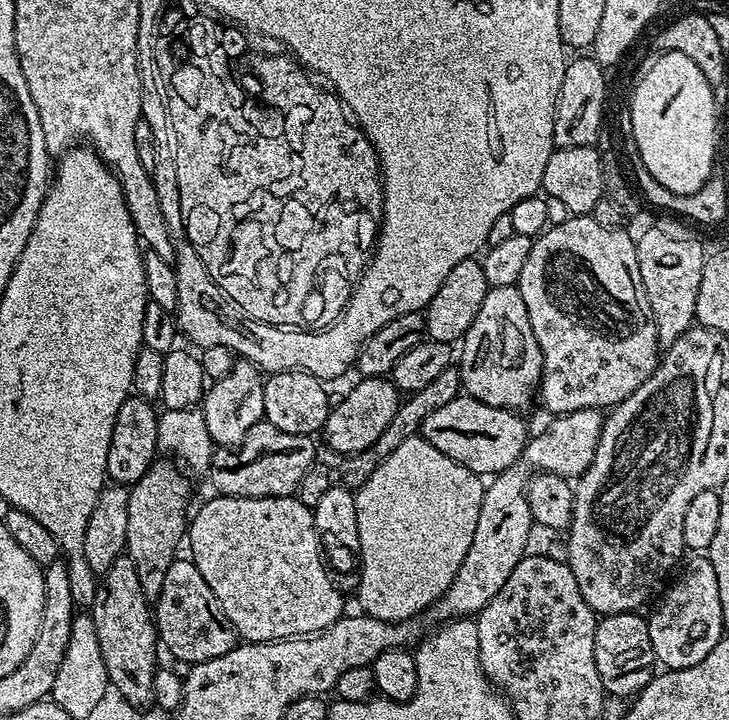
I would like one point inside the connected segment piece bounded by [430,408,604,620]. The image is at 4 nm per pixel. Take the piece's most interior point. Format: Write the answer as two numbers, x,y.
566,448

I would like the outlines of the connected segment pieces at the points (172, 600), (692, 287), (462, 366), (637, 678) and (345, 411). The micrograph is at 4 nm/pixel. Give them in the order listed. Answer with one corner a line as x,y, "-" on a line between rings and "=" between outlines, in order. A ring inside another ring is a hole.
177,558
172,561
170,570
166,570
166,578
162,582
162,594
154,602
154,619
156,635
159,643
168,647
168,652
176,660
181,660
185,666
201,664
210,658
218,658
236,647
238,637
232,629
231,622
226,618
218,598
214,598
214,590
206,586
206,578
198,574
198,566
191,558
=
668,218
652,224
636,240
638,270
642,274
642,286
654,314
656,333
661,345
671,346
696,320
698,286
702,282
702,270
706,251
700,240
680,218
=
489,287
486,298
482,302
482,310
474,318
468,331
462,337
464,349
458,352
460,383
467,395
478,398
495,408
524,410
537,395
540,386
540,375
544,372
544,355
534,338
534,330
530,324
530,314
526,310
526,302
522,302
519,287
=
639,611
623,612
613,616
603,617
597,623
596,633
594,634
594,662
598,670
598,678
602,678
602,686
609,697
628,696
635,697
643,688
650,683
654,675
652,664
657,663
656,655
650,642
650,630
648,629
647,619
=
365,376
357,379
357,384
344,396
340,405
333,407
328,413
328,421
324,423
322,437
341,457
352,456
368,448
390,426
394,414
400,409
402,393
391,379
383,376

